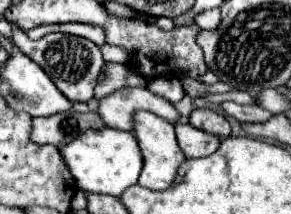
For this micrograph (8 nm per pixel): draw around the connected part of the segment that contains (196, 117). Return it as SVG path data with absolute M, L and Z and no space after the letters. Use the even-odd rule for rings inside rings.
M196 109L196 111L192 111L190 125L196 127L196 129L206 131L210 135L218 135L220 139L230 135L228 119L222 113L214 111L214 109Z

